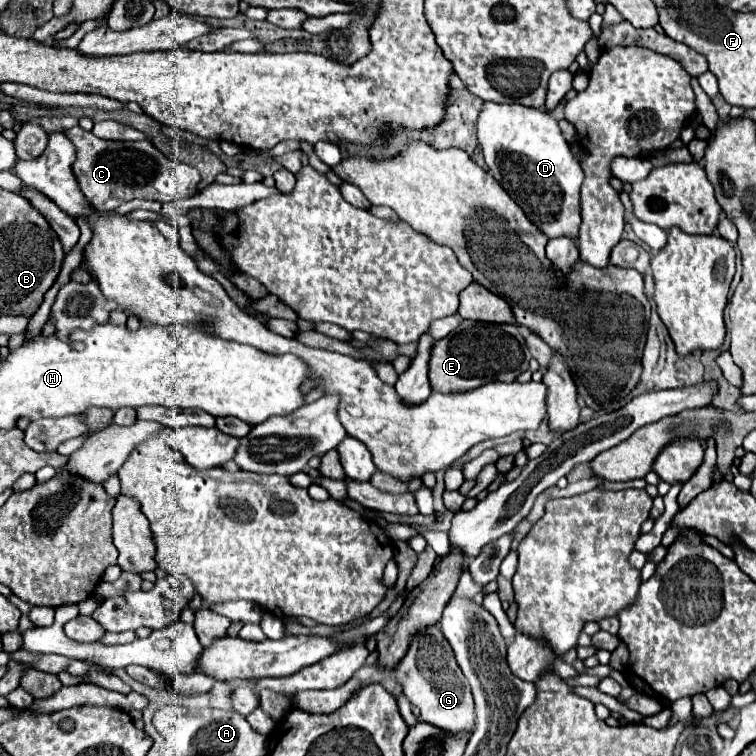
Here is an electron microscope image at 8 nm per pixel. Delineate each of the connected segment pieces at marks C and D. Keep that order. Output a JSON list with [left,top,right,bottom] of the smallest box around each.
[[64,125,200,211],[478,103,584,239]]

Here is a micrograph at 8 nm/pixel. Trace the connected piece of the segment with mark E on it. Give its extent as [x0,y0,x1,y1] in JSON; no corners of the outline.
[430,321,530,393]

